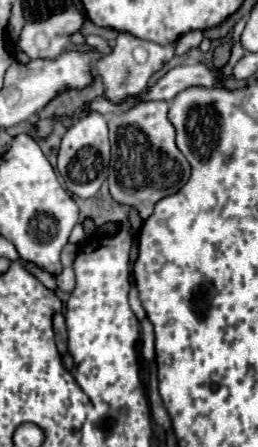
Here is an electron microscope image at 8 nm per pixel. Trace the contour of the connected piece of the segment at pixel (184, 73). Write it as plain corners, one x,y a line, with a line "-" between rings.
194,64
194,66
178,66
172,68
164,78
156,82
152,90
144,94
144,100
166,100
170,102
176,94
180,94
186,88
192,86
214,86
216,84
216,74
208,70
204,64

